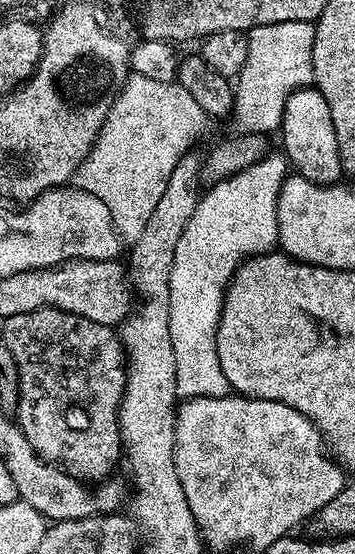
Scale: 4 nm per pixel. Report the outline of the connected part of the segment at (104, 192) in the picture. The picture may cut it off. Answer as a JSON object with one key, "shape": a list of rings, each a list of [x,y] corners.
{"shape":[[[128,75],[119,97],[113,102],[101,126],[94,148],[74,174],[74,187],[84,188],[93,194],[93,198],[101,198],[101,202],[109,206],[109,214],[113,214],[113,222],[120,237],[124,241],[134,242],[141,238],[141,232],[149,222],[149,214],[153,214],[161,194],[165,194],[165,186],[177,162],[181,162],[181,158],[194,149],[191,147],[207,123],[207,113],[201,110],[201,106],[197,106],[193,94],[183,91],[179,83],[157,82],[153,78]]]}

